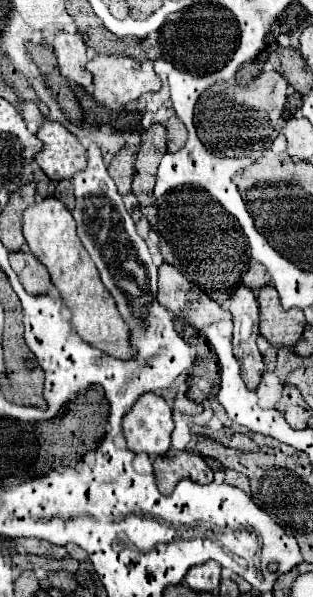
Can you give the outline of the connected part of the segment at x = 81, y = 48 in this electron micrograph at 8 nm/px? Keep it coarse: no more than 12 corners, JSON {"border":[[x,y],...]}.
{"border":[[59,32],[55,46],[61,74],[91,88],[81,34]]}

